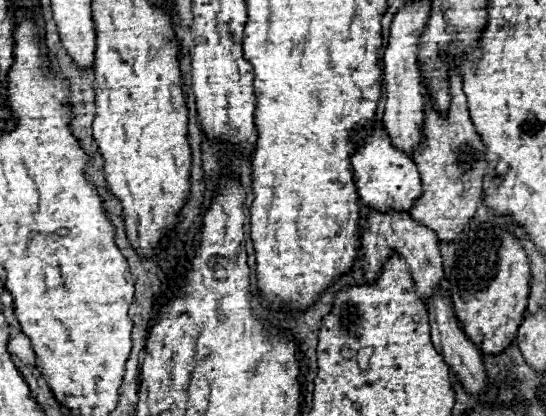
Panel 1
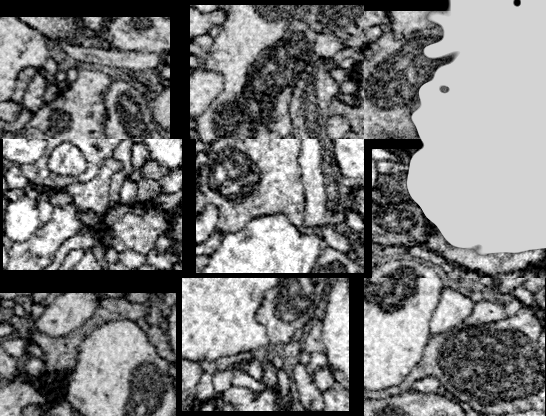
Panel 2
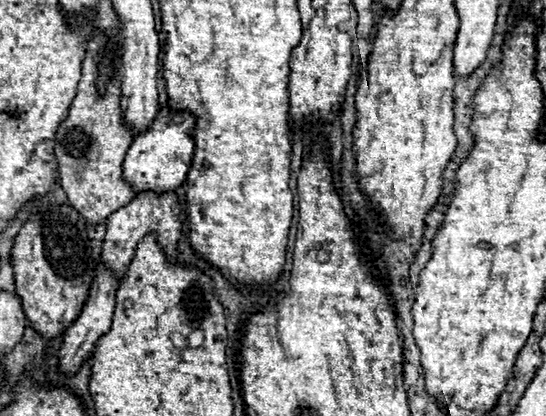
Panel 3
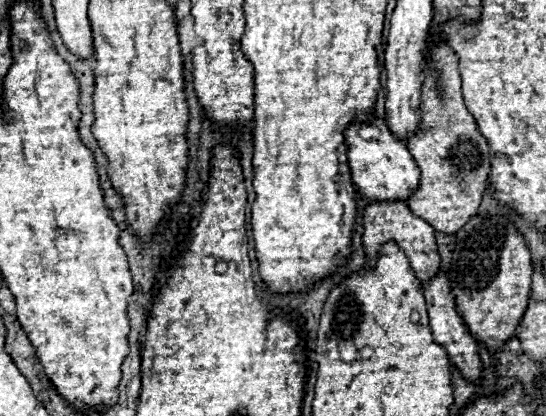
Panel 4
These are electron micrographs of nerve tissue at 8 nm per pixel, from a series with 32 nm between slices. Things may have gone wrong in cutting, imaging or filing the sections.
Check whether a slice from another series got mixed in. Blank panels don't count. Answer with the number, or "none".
2

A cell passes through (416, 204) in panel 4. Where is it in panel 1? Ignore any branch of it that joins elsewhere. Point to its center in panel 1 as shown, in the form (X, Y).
(452, 162)

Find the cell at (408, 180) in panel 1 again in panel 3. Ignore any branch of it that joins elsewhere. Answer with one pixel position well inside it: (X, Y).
(157, 161)

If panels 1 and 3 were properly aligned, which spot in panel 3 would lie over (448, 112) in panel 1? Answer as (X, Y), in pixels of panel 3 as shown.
(94, 98)

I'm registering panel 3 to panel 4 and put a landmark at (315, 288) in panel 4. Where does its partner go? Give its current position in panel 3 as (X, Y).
(227, 274)

